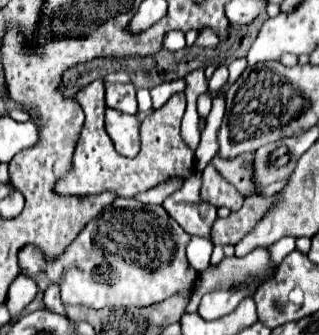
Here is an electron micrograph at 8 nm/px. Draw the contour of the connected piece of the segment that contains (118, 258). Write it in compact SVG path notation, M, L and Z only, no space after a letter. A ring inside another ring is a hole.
M118 197L78 233L78 237L68 245L68 251L64 251L56 261L48 261L38 247L26 245L18 253L18 263L20 263L22 275L34 279L40 291L46 291L48 285L58 283L64 305L88 305L92 309L148 307L176 293L180 293L182 297L190 295L198 273L190 267L186 259L188 241L190 241L190 235L184 233L184 229L164 211L162 205L144 205L136 199Z

